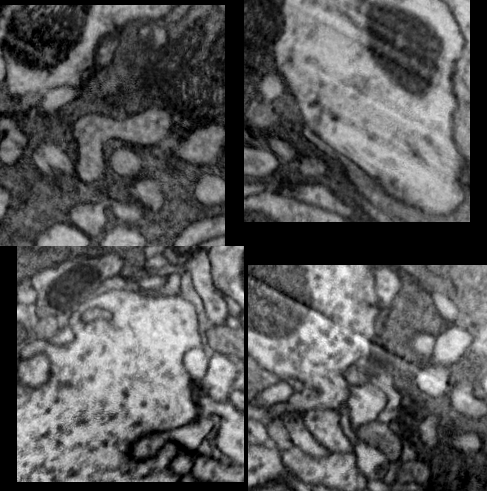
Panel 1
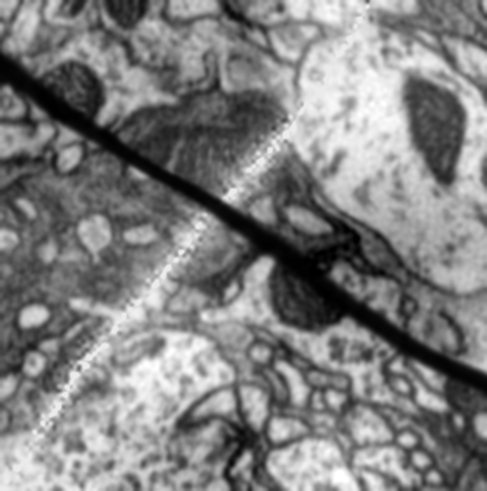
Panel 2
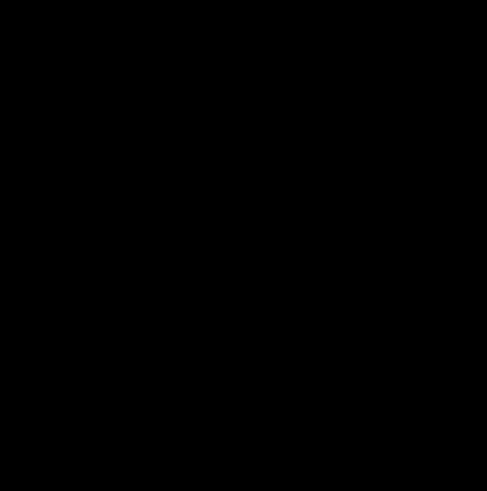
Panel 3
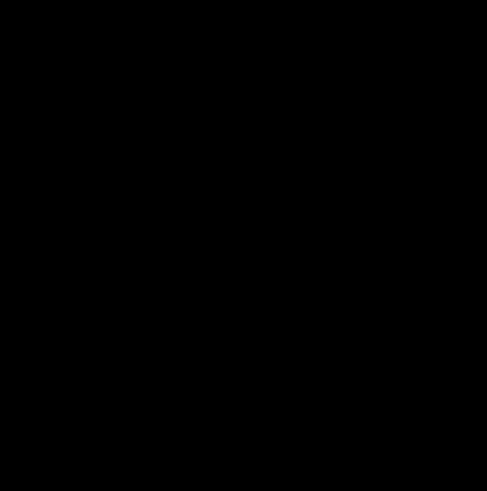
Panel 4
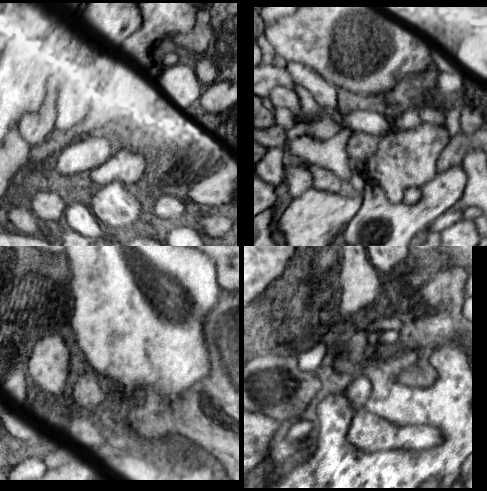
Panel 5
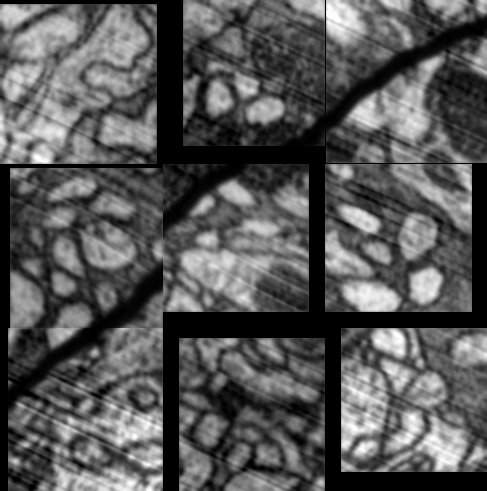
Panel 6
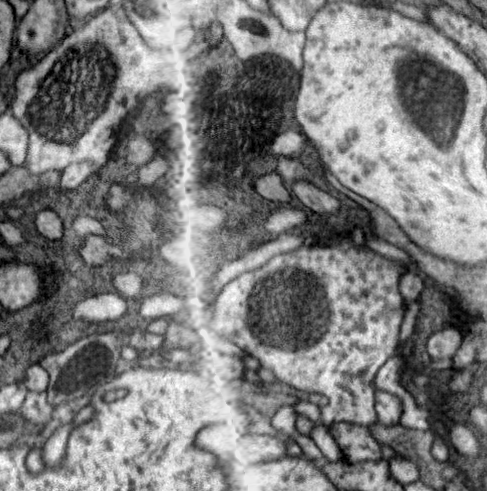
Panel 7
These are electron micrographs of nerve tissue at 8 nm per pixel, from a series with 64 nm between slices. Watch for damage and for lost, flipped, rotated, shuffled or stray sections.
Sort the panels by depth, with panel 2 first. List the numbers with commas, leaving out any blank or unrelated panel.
2, 7, 1, 5, 6

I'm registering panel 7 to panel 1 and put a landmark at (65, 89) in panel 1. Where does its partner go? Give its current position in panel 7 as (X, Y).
(95, 157)

